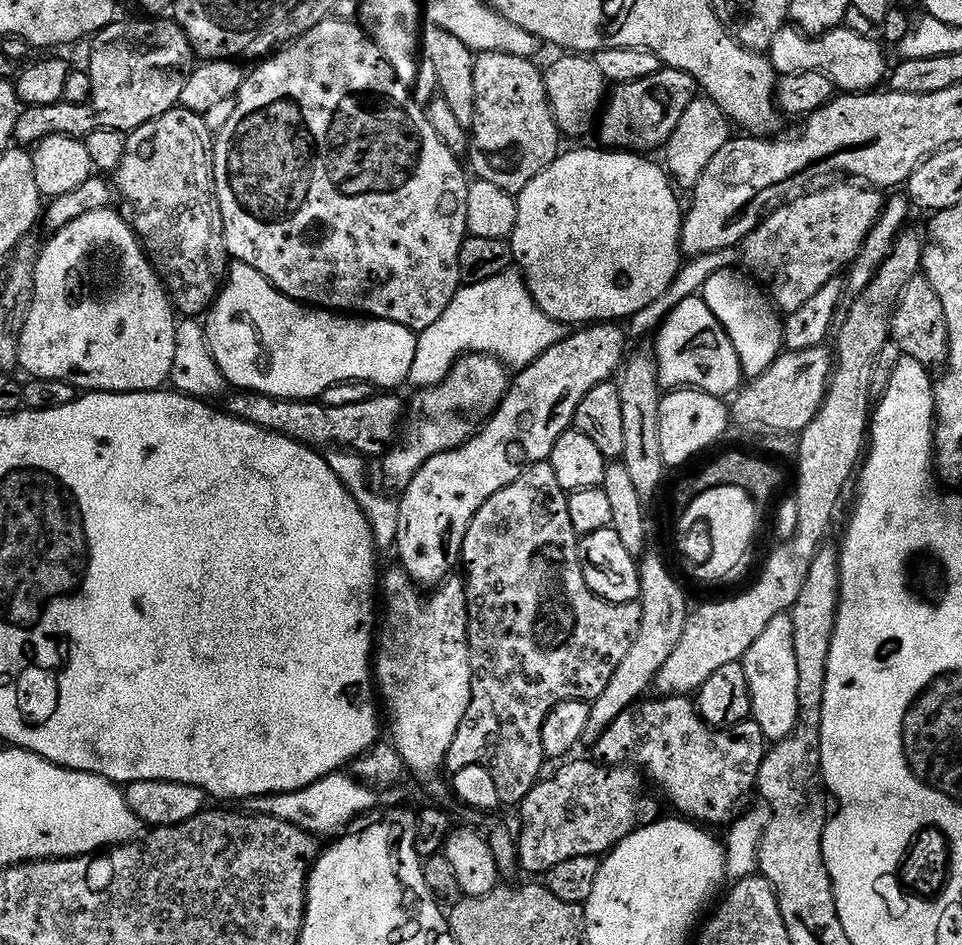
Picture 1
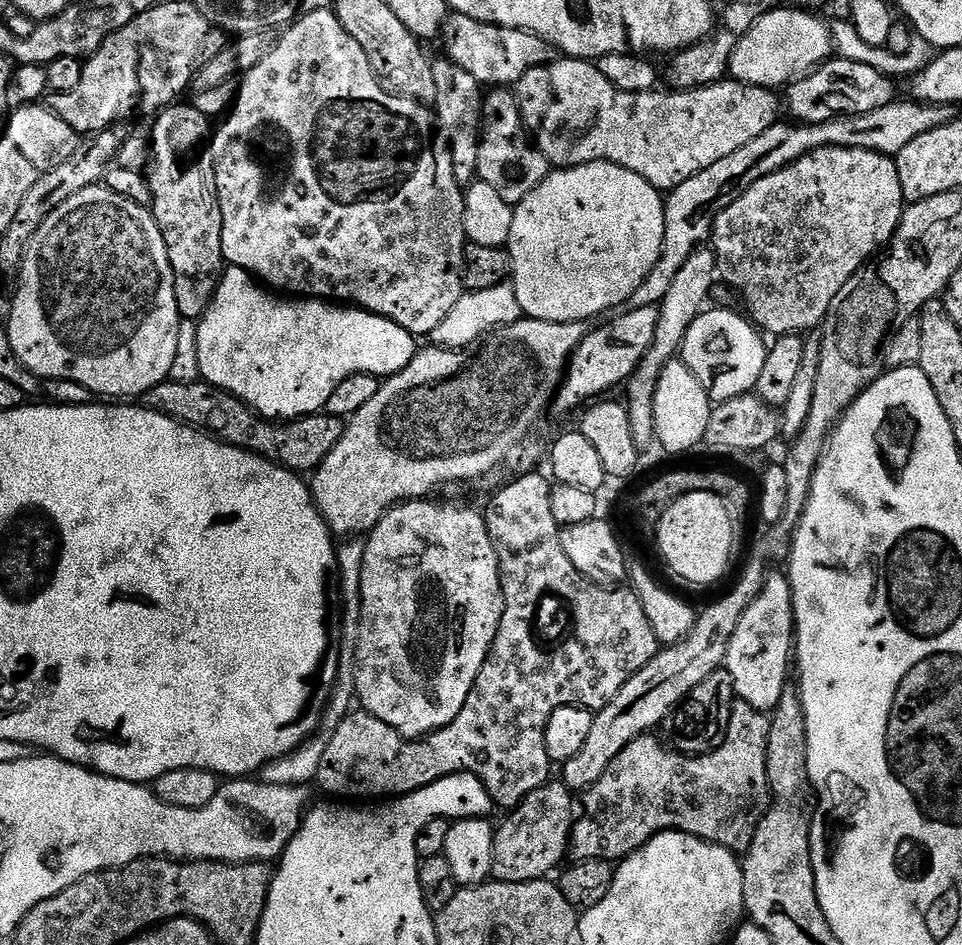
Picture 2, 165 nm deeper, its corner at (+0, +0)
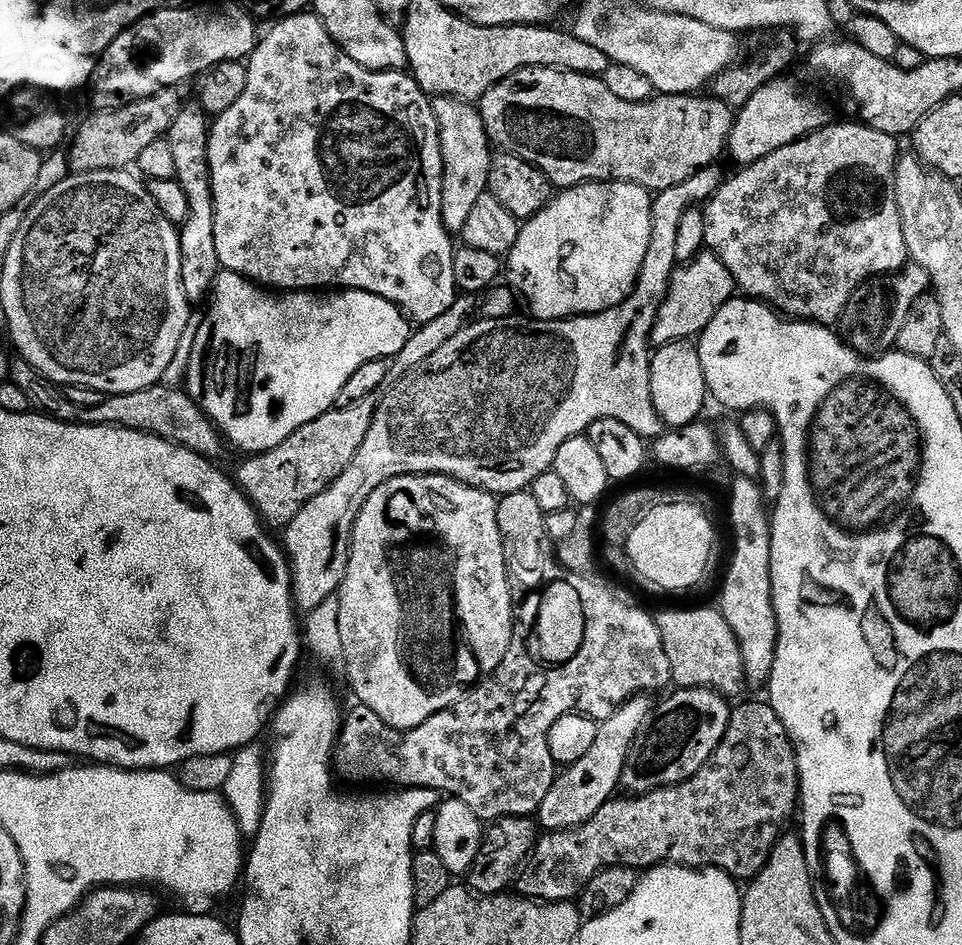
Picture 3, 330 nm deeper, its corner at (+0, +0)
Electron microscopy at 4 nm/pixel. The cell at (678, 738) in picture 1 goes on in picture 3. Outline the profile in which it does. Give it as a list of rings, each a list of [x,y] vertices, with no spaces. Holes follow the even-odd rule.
[[[763,703],[740,704],[732,708],[732,721],[728,723],[724,741],[720,743],[718,750],[714,750],[714,754],[706,762],[706,766],[702,766],[702,770],[698,770],[698,774],[694,774],[686,782],[675,784],[669,788],[659,788],[656,792],[651,792],[645,796],[624,798],[628,800],[620,800],[621,798],[610,799],[604,803],[602,810],[598,810],[598,814],[594,814],[594,818],[590,818],[590,822],[586,822],[577,828],[572,828],[568,832],[554,832],[541,835],[536,841],[536,847],[532,849],[532,855],[526,861],[526,867],[517,875],[514,881],[515,891],[523,896],[525,900],[538,900],[549,904],[563,904],[565,902],[575,901],[579,897],[580,891],[603,868],[647,870],[661,864],[680,864],[683,868],[717,868],[725,872],[727,876],[731,876],[737,882],[751,882],[762,870],[762,866],[766,866],[766,862],[770,858],[772,851],[778,841],[780,841],[781,835],[785,831],[784,823],[795,812],[797,815],[798,801],[800,799],[800,771],[796,765],[796,749],[788,736],[786,726],[782,726],[782,722],[778,718],[775,710],[772,709],[771,703]]]

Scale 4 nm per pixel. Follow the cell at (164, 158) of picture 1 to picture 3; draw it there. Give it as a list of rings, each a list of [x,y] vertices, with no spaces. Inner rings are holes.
[[[199,106],[181,107],[172,120],[170,139],[174,150],[176,179],[188,199],[188,220],[179,229],[182,250],[182,286],[193,306],[203,305],[212,295],[216,276],[222,271],[218,246],[214,246],[214,206],[212,205],[212,178],[208,175],[208,133],[210,120]]]

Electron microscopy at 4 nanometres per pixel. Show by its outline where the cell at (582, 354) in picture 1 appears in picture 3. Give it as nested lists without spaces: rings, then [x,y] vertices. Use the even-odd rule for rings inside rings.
[[[704,250],[695,260],[677,267],[672,273],[672,284],[658,310],[658,318],[652,330],[652,344],[673,344],[679,340],[688,342],[699,337],[710,326],[716,312],[722,310],[737,291],[736,279],[714,253]]]

